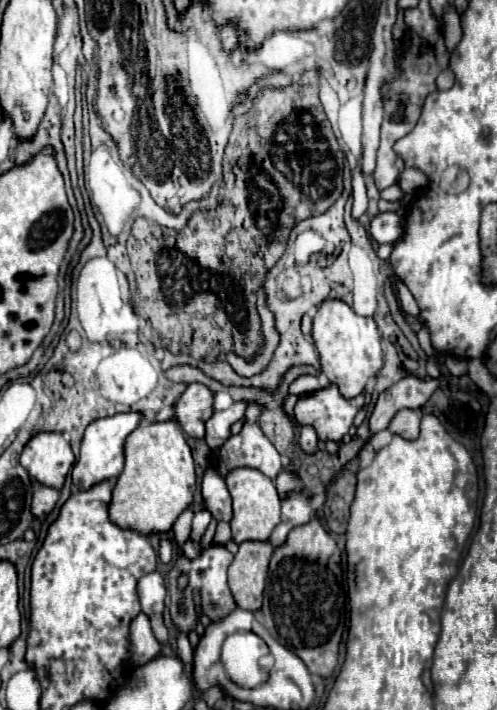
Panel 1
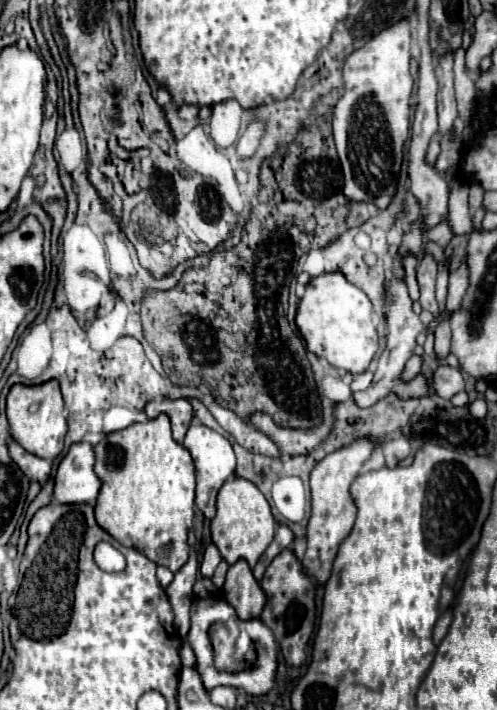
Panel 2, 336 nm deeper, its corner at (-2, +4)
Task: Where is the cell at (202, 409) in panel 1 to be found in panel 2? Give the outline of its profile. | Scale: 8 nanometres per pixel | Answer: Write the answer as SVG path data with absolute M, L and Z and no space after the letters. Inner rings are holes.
M178 398L178 400L154 400L148 402L144 412L148 414L148 418L156 418L158 414L168 414L170 422L172 422L172 432L174 432L174 440L180 444L184 440L184 434L194 418L192 412L192 404L186 398Z

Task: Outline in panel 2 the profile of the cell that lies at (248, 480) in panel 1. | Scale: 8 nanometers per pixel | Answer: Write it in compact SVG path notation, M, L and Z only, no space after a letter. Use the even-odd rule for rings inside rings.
M234 476L226 480L226 484L220 488L216 506L218 512L210 524L212 542L218 546L222 558L228 564L234 564L240 558L244 558L250 564L250 568L254 568L258 558L264 554L266 546L274 538L274 530L276 530L276 520L270 512L268 500L264 498L264 494L258 490L254 482Z

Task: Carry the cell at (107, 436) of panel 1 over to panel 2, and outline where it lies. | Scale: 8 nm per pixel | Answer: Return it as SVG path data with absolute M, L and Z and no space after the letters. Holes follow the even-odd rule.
M76 442L62 458L54 478L54 498L62 504L94 504L102 480L94 472L94 446Z

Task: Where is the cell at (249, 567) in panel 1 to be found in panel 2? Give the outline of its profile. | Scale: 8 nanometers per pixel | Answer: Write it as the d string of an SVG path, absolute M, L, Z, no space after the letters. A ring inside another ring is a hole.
M238 560L236 564L232 564L226 578L228 578L226 600L236 610L238 618L240 620L258 618L266 604L266 594L260 588L260 584L256 582L248 562Z

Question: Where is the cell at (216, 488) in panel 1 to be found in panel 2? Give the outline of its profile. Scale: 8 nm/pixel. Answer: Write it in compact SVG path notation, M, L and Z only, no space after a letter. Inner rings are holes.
M190 426L186 432L186 438L184 438L184 448L192 454L194 466L196 466L196 506L208 520L212 520L216 516L218 490L236 472L234 450L224 436L220 436L218 432L210 430L206 426Z

